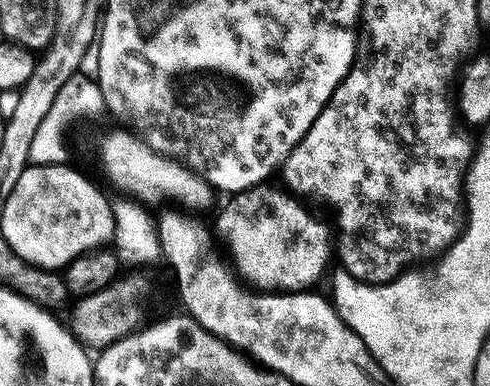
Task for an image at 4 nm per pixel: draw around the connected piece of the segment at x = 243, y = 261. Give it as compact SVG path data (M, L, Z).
M283 217L263 219L233 219L233 229L223 236L230 251L237 258L240 276L257 289L284 289L286 292L304 291L320 281L331 265L315 265L311 239L295 239L285 231Z

